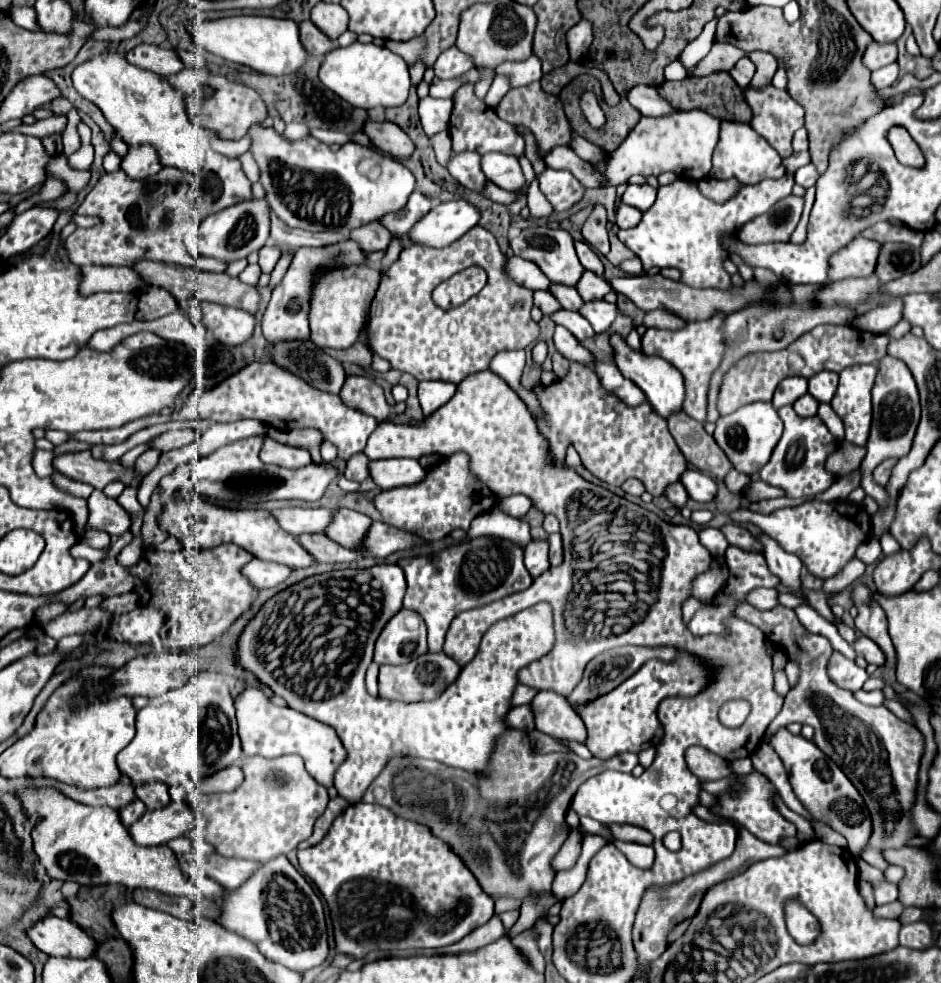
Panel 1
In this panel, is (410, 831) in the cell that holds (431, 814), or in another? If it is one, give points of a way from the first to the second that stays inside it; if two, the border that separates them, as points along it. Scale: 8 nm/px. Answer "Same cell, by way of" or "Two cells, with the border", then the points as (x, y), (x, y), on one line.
Two cells, with the border (365, 802), (380, 804), (380, 806), (385, 806), (400, 818), (427, 826), (436, 838), (450, 846), (456, 853), (456, 856), (460, 857), (461, 861)

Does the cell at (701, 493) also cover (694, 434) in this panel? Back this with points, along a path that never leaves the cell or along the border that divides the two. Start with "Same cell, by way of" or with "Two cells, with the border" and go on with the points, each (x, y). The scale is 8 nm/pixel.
Two cells, with the border (697, 469), (699, 471), (702, 471), (703, 473), (707, 473), (713, 476), (718, 481)

